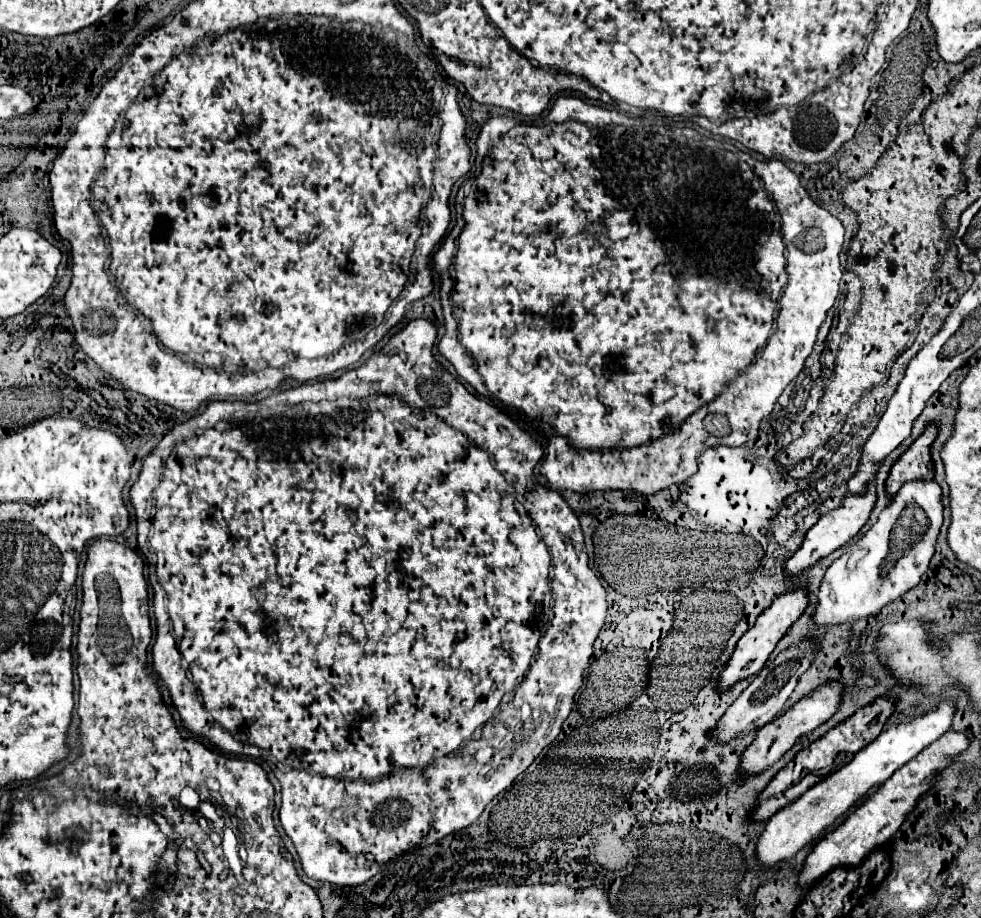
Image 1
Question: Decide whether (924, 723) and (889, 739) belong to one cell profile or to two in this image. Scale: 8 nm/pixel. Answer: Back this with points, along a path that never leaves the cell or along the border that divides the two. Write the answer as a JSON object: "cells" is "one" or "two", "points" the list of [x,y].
{"cells":"one","points":[[910,740]]}

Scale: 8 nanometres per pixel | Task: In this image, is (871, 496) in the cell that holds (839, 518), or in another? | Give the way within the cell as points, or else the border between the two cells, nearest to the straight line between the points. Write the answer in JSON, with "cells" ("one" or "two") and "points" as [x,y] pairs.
{"cells":"one","points":[[846,514]]}

